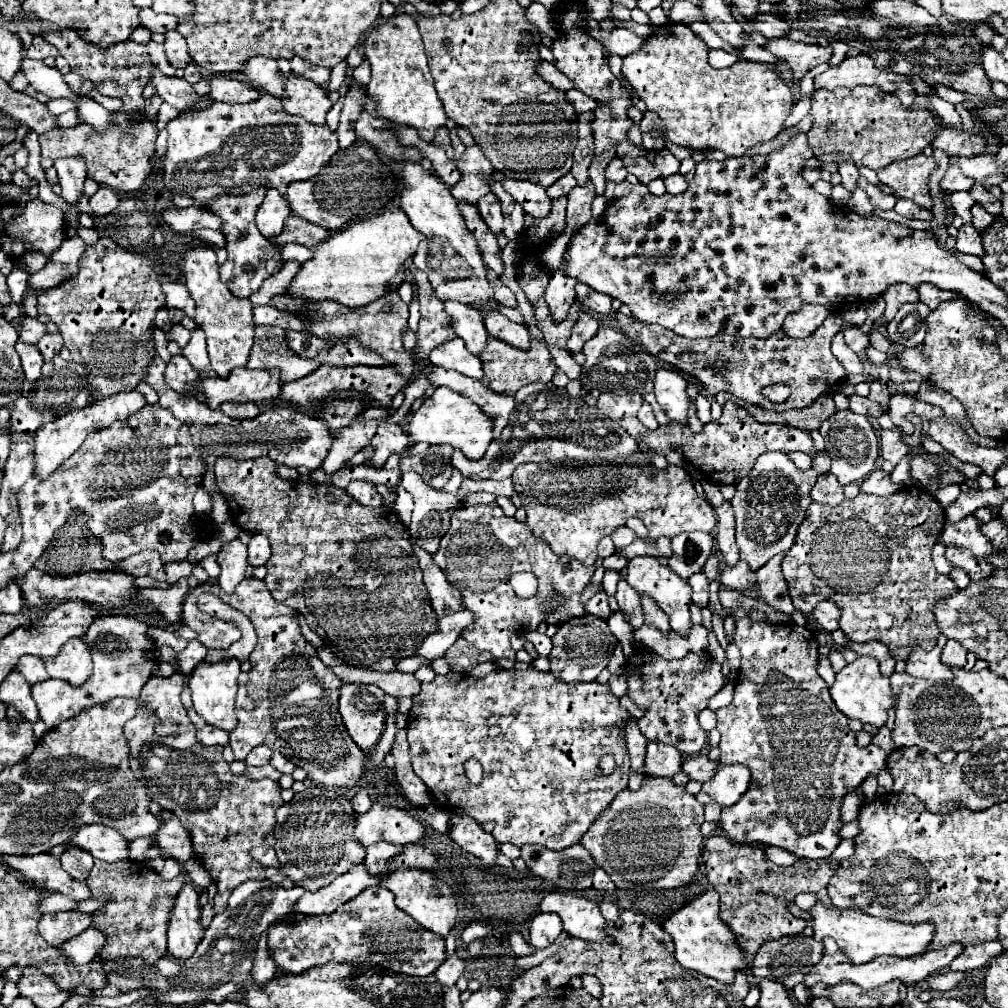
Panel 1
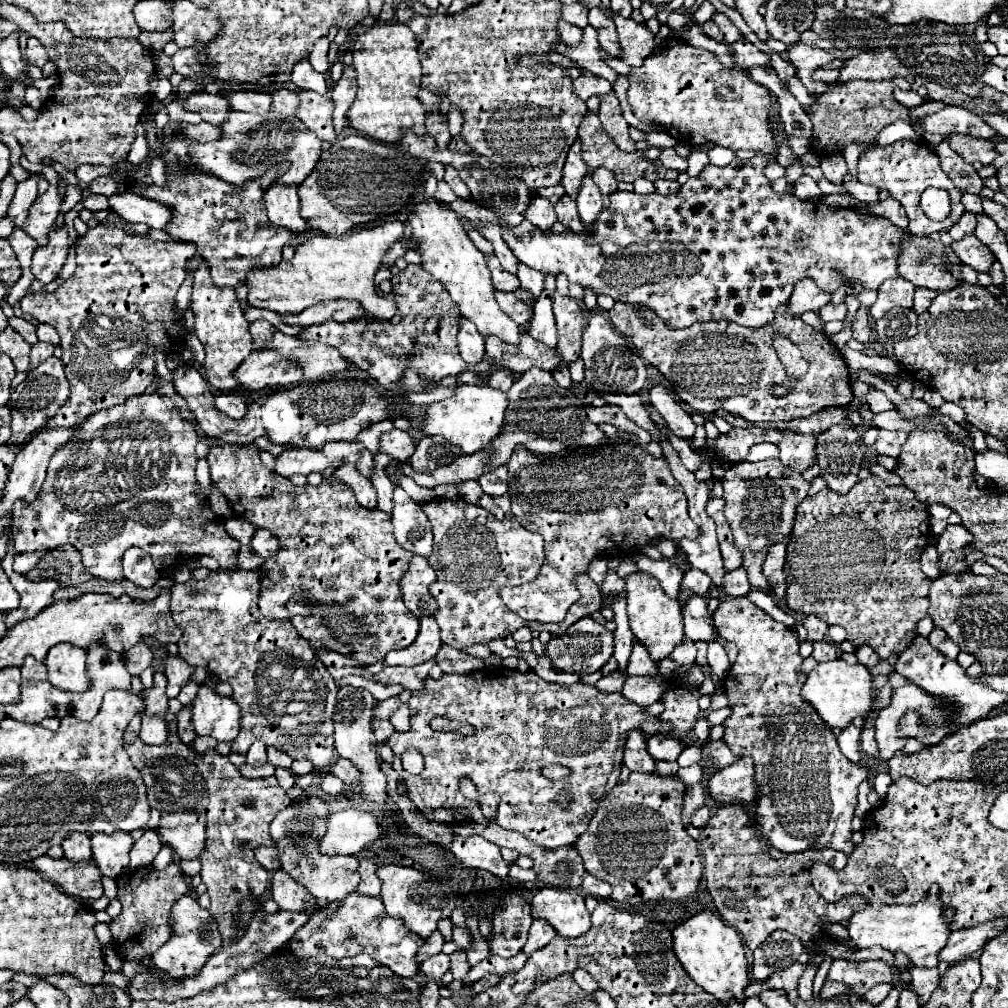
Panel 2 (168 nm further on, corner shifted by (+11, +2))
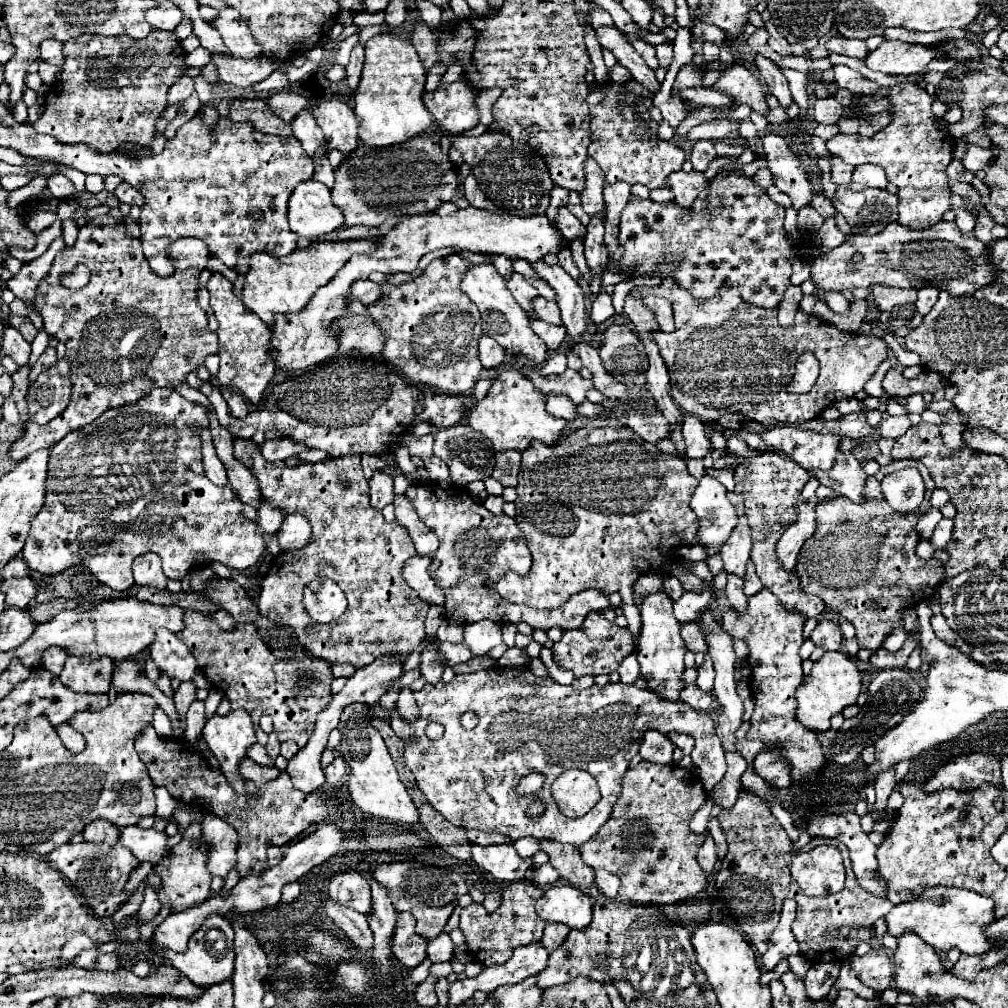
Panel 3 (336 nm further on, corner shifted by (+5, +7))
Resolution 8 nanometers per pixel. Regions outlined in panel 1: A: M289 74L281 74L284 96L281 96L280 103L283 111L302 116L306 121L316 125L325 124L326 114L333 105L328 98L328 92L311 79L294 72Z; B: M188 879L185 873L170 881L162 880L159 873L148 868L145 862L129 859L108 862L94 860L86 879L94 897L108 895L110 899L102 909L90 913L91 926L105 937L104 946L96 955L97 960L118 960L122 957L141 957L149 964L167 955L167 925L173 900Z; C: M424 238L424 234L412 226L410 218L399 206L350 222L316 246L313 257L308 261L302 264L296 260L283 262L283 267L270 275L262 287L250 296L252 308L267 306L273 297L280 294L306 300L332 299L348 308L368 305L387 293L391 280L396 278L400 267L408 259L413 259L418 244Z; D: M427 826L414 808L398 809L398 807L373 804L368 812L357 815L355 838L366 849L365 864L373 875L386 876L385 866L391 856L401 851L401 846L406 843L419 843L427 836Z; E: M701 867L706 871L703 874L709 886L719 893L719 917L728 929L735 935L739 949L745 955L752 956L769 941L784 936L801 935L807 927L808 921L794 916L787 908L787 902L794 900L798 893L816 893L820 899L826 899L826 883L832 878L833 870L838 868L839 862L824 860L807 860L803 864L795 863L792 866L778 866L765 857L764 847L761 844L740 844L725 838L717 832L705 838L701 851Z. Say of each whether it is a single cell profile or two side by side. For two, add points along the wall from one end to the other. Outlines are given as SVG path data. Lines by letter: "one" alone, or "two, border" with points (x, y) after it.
A: one
B: one
C: two, border (301, 264), (285, 288), (287, 293)
D: two, border (401, 845), (387, 840), (380, 840), (364, 847)
E: one

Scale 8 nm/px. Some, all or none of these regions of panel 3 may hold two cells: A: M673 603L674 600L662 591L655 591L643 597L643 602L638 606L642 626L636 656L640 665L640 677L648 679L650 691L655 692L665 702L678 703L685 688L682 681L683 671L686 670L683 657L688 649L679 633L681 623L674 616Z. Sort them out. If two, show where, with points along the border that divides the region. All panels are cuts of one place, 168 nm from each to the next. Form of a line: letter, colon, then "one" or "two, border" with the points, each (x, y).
A: one

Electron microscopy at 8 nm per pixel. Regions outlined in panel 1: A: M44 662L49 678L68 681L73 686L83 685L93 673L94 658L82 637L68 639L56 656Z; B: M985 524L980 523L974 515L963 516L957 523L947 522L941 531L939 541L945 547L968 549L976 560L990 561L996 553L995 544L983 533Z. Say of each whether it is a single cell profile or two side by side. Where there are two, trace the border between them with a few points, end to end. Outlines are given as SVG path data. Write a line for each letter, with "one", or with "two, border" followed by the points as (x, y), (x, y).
A: one
B: one

